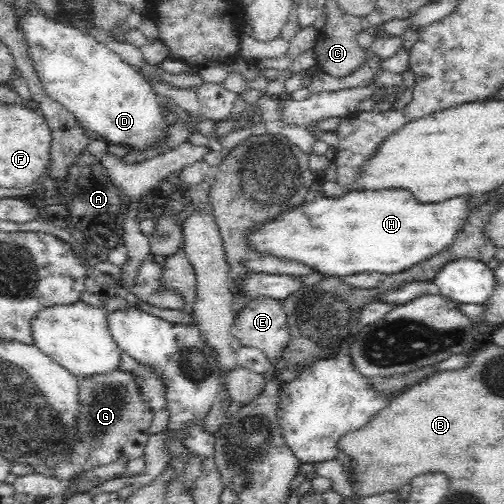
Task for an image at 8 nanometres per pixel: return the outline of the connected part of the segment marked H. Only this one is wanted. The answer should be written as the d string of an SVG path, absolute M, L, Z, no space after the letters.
M316 188L307 199L310 202L302 202L296 208L284 210L278 216L257 223L244 230L242 239L248 243L251 257L264 258L264 256L276 256L280 260L288 262L300 262L324 277L346 278L354 274L386 274L394 275L405 272L408 268L434 257L440 250L444 250L448 244L452 244L454 237L468 214L468 198L449 198L442 202L420 204L404 189L388 189L377 191L352 191L341 197L332 198L321 194Z

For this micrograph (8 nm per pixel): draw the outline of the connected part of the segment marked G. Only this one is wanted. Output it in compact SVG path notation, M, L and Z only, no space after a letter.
M116 368L104 374L79 376L77 383L79 406L72 426L72 452L56 466L49 466L53 477L59 481L72 480L92 468L106 466L116 460L128 462L144 458L144 448L150 436L148 430L156 411L142 399L137 376Z

